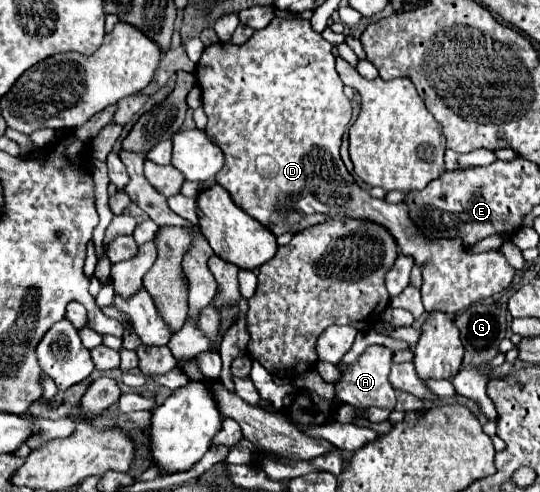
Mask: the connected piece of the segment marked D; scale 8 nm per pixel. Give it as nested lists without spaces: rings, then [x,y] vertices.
[[[274,17],[268,27],[254,31],[244,45],[214,43],[204,49],[196,65],[196,79],[202,91],[202,109],[208,115],[206,135],[224,153],[224,167],[218,171],[216,183],[220,183],[234,203],[244,209],[252,219],[268,227],[276,237],[284,233],[300,233],[308,227],[324,223],[326,219],[366,219],[378,223],[394,235],[394,241],[402,255],[412,255],[415,264],[422,269],[422,303],[426,313],[444,311],[458,313],[460,309],[492,297],[504,291],[516,269],[506,261],[502,251],[470,253],[458,239],[426,239],[410,219],[410,211],[404,203],[388,203],[374,199],[362,189],[348,173],[340,159],[340,141],[346,125],[352,117],[352,103],[344,95],[336,69],[334,69],[332,45],[316,31],[308,21],[302,19],[280,19]]]

